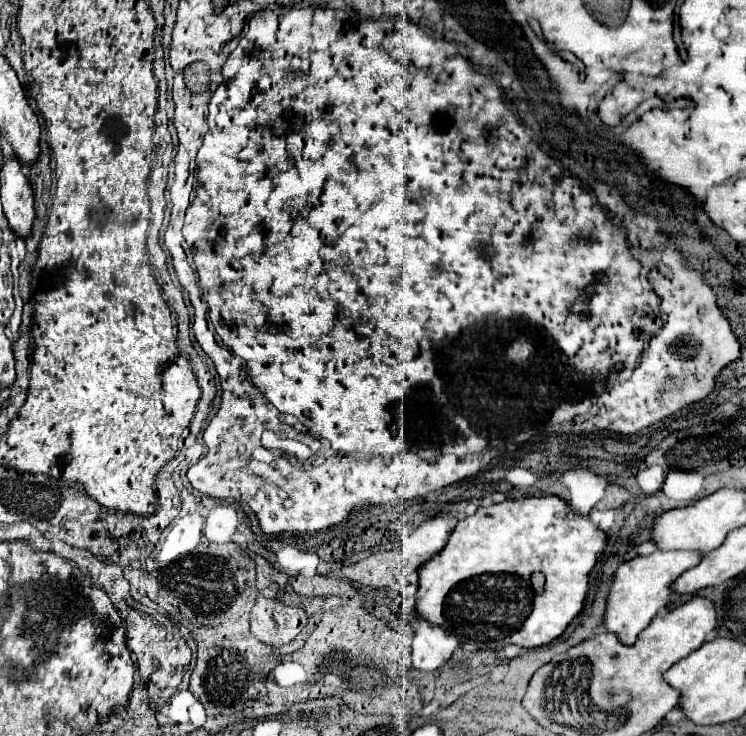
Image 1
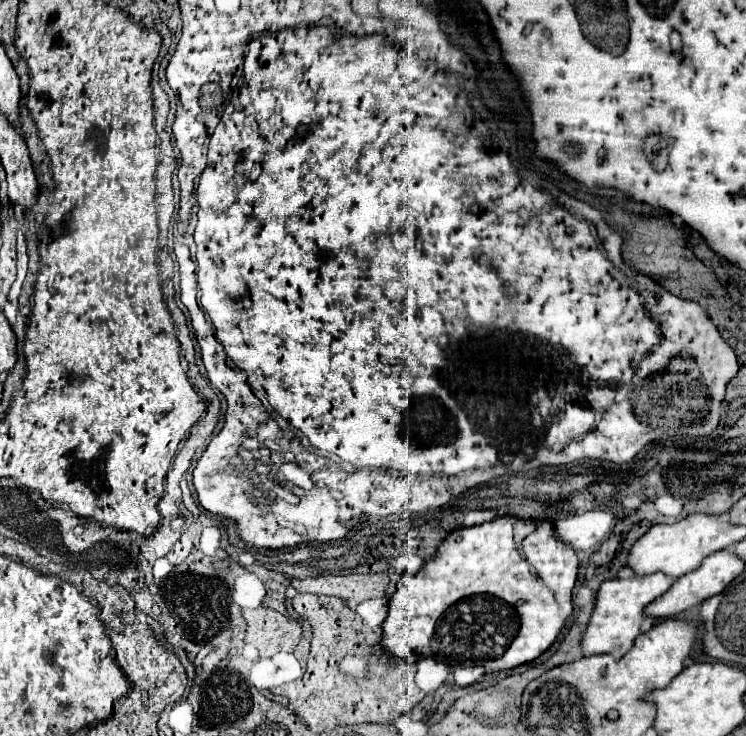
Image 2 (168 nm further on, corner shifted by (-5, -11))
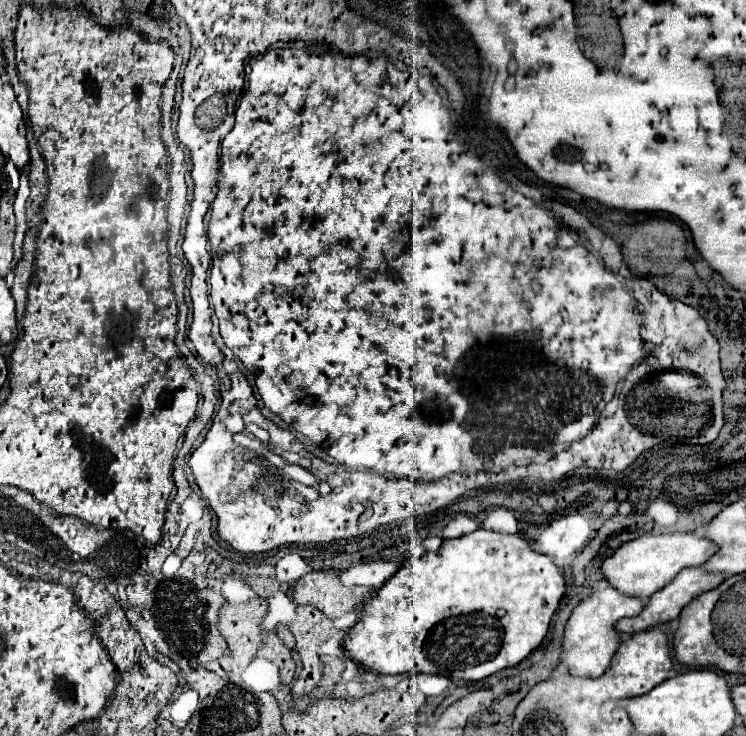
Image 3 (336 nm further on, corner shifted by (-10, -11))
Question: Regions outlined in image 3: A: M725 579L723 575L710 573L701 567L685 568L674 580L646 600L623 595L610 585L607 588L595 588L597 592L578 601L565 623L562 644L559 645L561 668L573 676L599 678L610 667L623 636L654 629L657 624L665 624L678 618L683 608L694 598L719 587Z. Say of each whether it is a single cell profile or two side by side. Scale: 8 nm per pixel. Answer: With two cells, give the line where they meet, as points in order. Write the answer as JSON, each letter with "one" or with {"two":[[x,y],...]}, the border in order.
{"A":{"two":[[645,600],[639,613],[623,617],[613,626],[622,636]]}}

